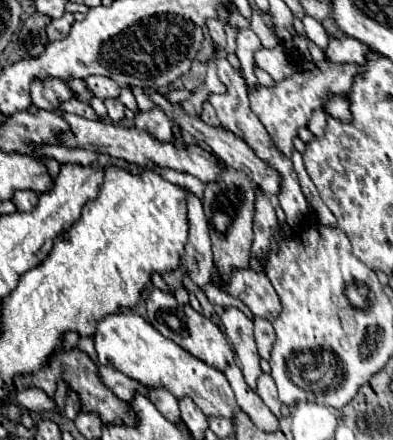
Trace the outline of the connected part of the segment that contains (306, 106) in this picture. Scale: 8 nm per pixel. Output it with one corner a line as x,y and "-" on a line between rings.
323,61
319,65
307,63
303,69
297,69
291,77
277,83
275,89
261,87
255,95
249,95
251,111
259,117
259,121
265,125
271,139
277,143
277,147
289,157
293,151
293,137
297,135
297,129
307,125
309,115
323,105
323,99
329,93
349,93
349,87
353,87
353,75
365,67
363,63
351,63
351,65
335,65
329,61

